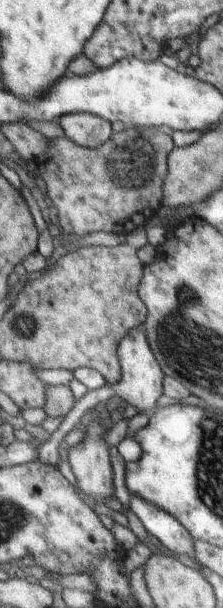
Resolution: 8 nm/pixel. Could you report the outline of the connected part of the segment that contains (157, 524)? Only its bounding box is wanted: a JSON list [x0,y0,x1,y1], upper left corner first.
[130,496,198,563]

